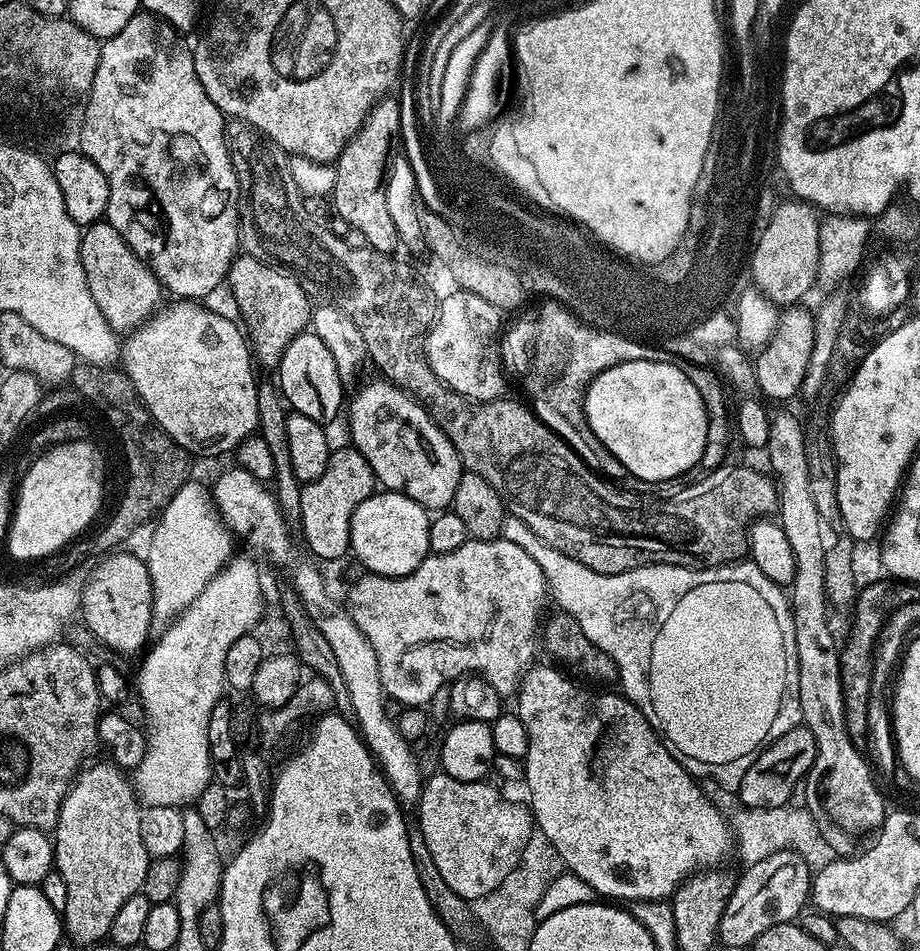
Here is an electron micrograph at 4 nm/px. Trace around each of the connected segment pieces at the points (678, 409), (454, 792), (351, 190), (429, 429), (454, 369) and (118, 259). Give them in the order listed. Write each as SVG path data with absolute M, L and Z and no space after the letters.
M638 358L634 362L622 362L618 366L612 366L598 378L594 378L584 392L584 417L590 430L598 438L598 442L602 442L602 446L606 446L608 453L614 458L618 458L618 462L622 462L622 466L626 466L629 477L637 476L640 480L649 480L652 486L659 485L661 480L673 480L676 476L691 473L692 467L704 457L704 448L710 442L708 415L704 409L702 398L698 394L698 390L694 390L694 382L690 382L690 378L686 378L686 374L682 374L680 364L676 362L671 364L671 361L666 358L662 362L646 362L644 359Z
M443 774L429 775L420 791L420 821L418 827L429 847L430 857L443 881L454 890L456 895L469 902L486 898L506 878L517 871L524 855L524 848L534 833L531 811L523 803L511 804L491 782L462 782Z
M381 98L376 101L376 107L369 112L360 132L335 160L336 181L330 203L336 207L335 215L344 218L350 228L363 233L368 247L376 252L392 254L400 244L400 235L390 219L384 184L390 153L393 151L392 143L394 145L397 143L400 134L400 102L396 98L388 99Z
M375 379L362 385L353 396L351 393L350 403L346 408L348 432L352 435L351 447L360 451L366 462L370 462L370 468L376 475L376 483L381 489L400 492L429 510L447 509L454 498L454 490L458 490L458 478L462 471L460 456L444 431L436 425L431 414L419 402L392 381Z
M452 290L452 293L445 298L444 301L439 301L436 309L436 315L432 317L432 327L428 329L428 334L424 338L424 357L428 359L428 365L430 370L434 370L434 374L443 382L448 389L452 392L456 392L459 396L464 396L466 399L473 402L489 402L501 399L505 395L506 380L504 378L504 371L502 365L502 358L500 355L500 348L498 345L498 336L492 332L492 309L494 306L490 306L490 302L486 302L485 299L480 298L478 294L468 293L461 290Z
M97 222L87 225L81 231L80 261L86 282L90 286L90 294L113 332L127 334L132 329L145 325L161 307L162 289L159 278L136 257L130 246L126 246L114 226Z

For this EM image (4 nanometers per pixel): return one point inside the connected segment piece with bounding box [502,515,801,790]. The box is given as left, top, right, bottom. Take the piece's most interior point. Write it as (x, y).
(708, 656)

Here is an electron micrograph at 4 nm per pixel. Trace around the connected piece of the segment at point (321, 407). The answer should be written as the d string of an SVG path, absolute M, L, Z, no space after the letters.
M306 330L298 334L294 342L286 346L278 365L279 372L278 387L292 412L306 414L306 418L314 418L314 422L325 426L331 425L331 420L339 412L341 415L346 404L346 384L339 378L333 355L313 331Z

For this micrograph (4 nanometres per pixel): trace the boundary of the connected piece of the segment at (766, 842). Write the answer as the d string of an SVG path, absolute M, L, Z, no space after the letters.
M807 807L792 808L745 808L739 809L740 813L734 820L734 844L740 848L740 856L745 865L754 862L762 862L762 858L770 858L770 854L779 852L797 852L807 862L808 867L815 870L826 866L832 859L834 853L824 836L824 831L818 826Z

